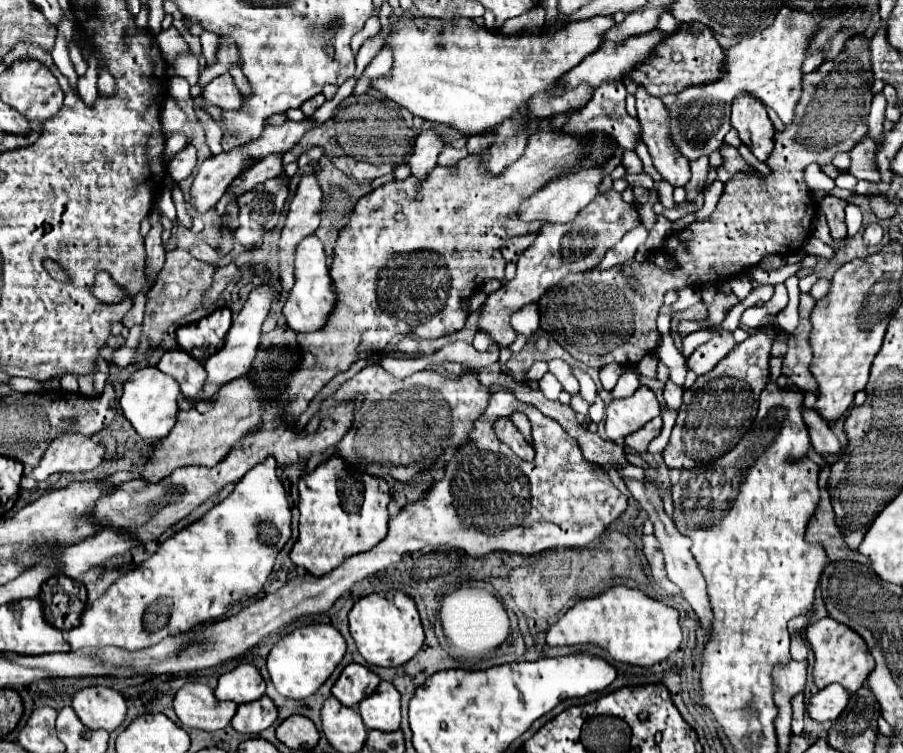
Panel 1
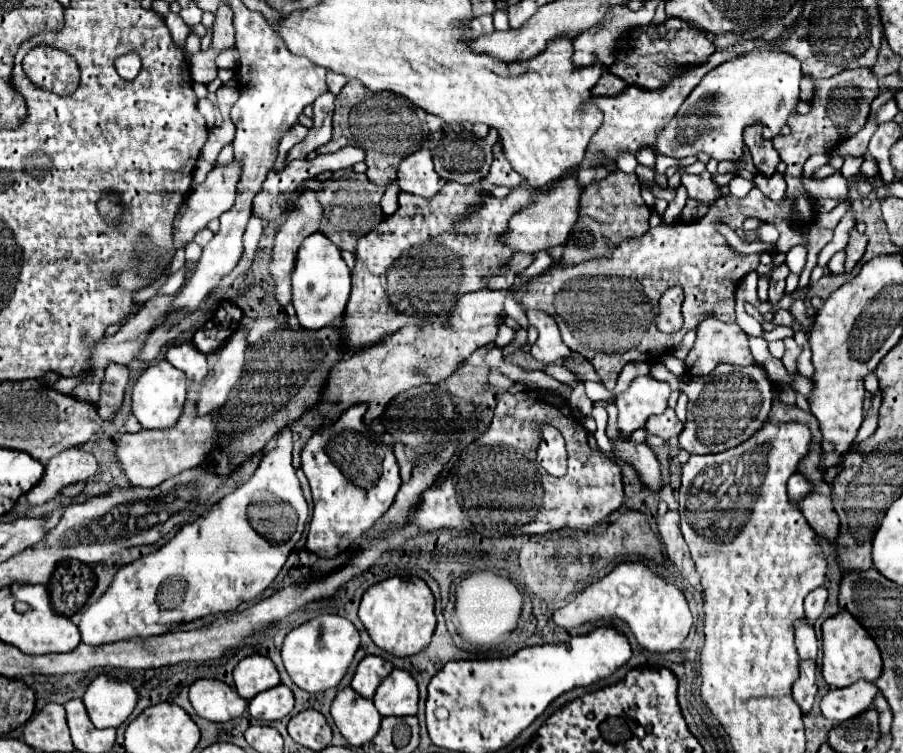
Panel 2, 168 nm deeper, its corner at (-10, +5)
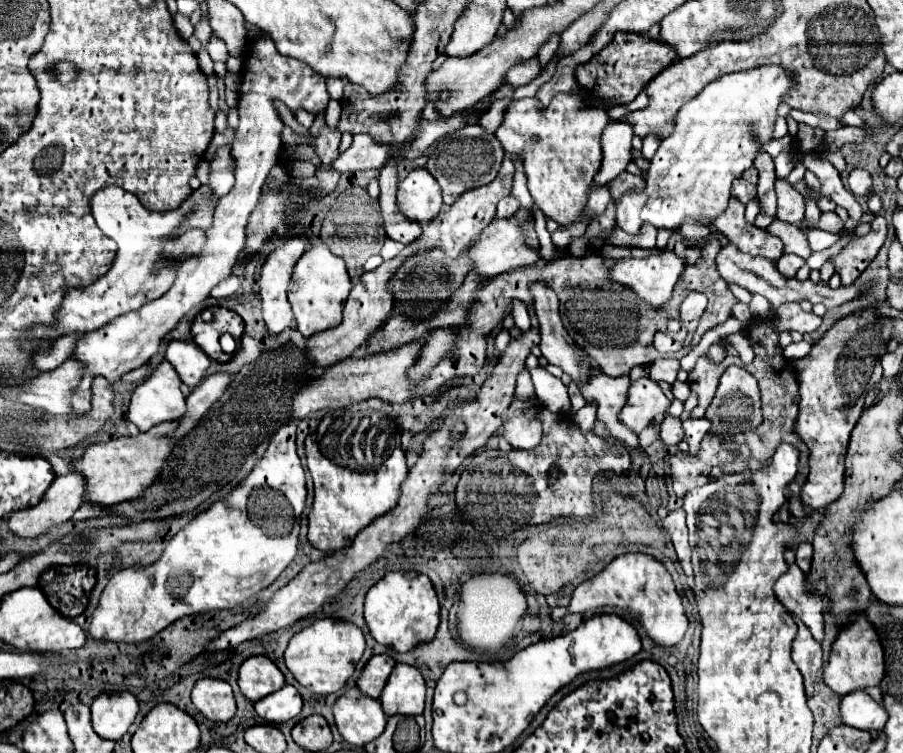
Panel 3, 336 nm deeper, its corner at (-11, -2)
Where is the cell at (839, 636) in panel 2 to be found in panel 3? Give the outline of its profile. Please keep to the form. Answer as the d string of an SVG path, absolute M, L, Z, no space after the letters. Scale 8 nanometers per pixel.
M860 615L856 621L850 621L846 627L842 627L838 637L834 639L828 665L824 667L824 683L834 693L846 695L848 691L880 685L882 677L884 677L884 651L880 639L872 623L868 623L868 619Z

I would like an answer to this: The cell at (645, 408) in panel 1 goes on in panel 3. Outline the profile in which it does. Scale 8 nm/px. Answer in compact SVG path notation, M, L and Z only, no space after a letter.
M640 377L630 383L626 405L620 411L620 421L634 433L646 429L652 419L666 413L670 399L662 393L660 385L648 377Z

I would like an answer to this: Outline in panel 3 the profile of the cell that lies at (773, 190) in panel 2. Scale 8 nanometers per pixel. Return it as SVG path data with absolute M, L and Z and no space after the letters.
M776 179L776 195L778 195L776 217L780 221L798 223L804 219L804 197L786 179Z

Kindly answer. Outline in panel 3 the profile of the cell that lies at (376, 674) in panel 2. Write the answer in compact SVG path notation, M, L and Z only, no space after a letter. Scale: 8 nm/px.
M374 655L366 663L366 667L358 679L358 689L362 693L366 693L368 697L378 699L384 685L386 685L386 679L390 677L390 673L394 669L394 665L396 665L396 661L388 655Z

